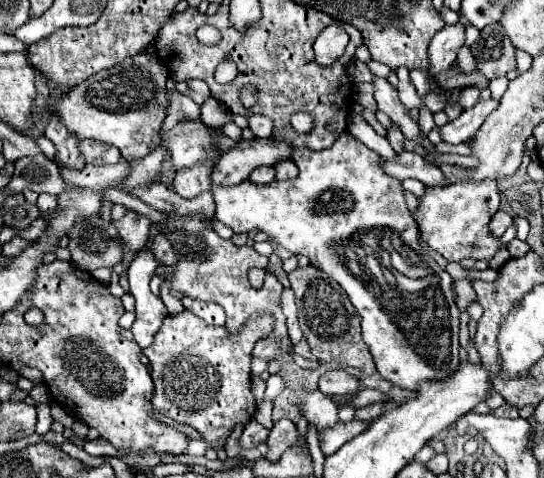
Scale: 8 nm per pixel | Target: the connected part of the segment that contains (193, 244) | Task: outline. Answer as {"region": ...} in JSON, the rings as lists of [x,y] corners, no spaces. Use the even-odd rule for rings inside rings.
{"region":[[[168,213],[164,223],[156,223],[160,233],[166,235],[166,239],[174,245],[174,251],[178,253],[176,269],[172,273],[170,287],[172,291],[178,291],[186,297],[200,299],[200,301],[212,301],[224,307],[226,311],[226,327],[236,333],[238,327],[254,313],[260,311],[270,311],[276,317],[274,331],[270,335],[270,341],[278,345],[278,355],[290,353],[292,351],[292,341],[288,337],[288,327],[286,327],[286,317],[280,307],[280,297],[282,297],[282,283],[268,271],[268,257],[262,257],[256,253],[254,247],[236,247],[232,241],[224,241],[218,237],[218,233],[212,227],[212,219],[206,217],[178,217],[178,213]],[[252,267],[264,269],[266,279],[262,289],[252,289],[248,283],[248,271]]]}

